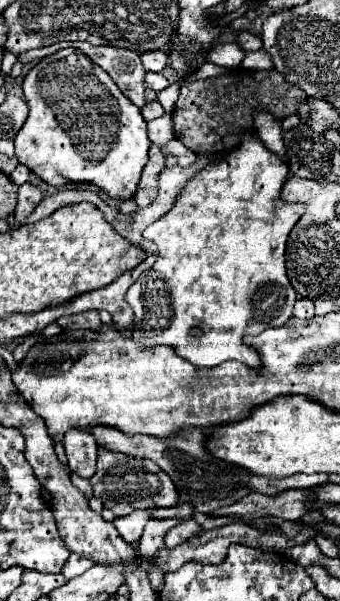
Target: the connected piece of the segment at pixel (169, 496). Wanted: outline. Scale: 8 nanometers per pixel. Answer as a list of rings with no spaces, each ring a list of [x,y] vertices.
[[[99,445],[97,473],[91,477],[93,495],[99,497],[105,509],[111,509],[117,517],[127,515],[133,509],[157,509],[157,507],[175,507],[177,489],[171,477],[151,459],[135,459],[131,455],[115,453]]]

